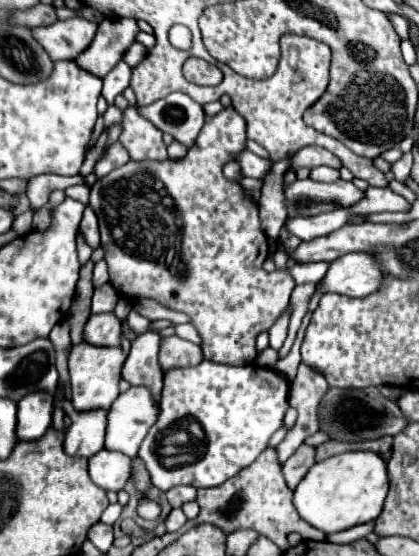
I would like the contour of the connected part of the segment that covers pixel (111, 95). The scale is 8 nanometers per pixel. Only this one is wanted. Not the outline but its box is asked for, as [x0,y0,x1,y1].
[103,61,131,105]

